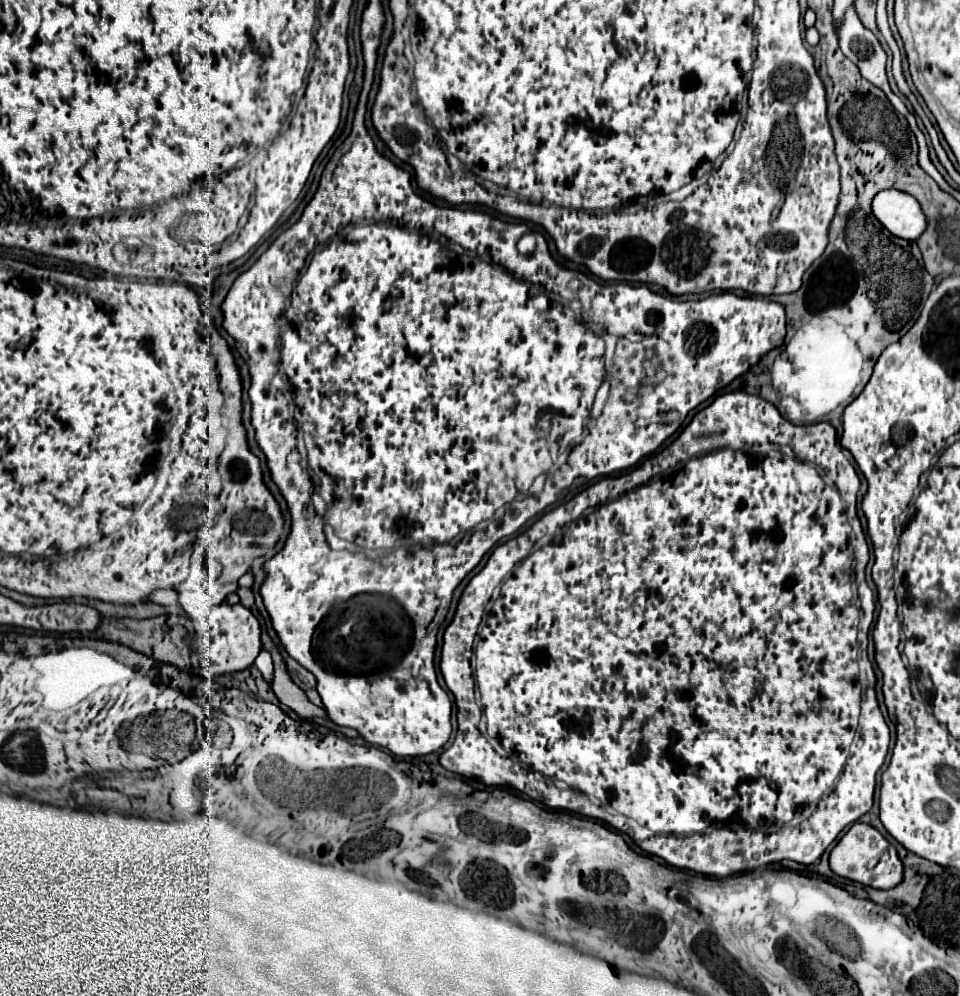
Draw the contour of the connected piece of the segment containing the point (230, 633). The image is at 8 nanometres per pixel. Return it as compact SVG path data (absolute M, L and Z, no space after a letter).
M226 602L212 608L212 646L210 646L210 658L218 658L218 674L230 674L246 670L254 664L254 658L260 652L260 624L256 616L244 608L242 604L230 606Z

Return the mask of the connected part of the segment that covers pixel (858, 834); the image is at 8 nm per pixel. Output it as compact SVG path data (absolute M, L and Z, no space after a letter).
M856 822L832 848L830 868L834 874L842 878L848 878L878 890L890 890L902 882L902 862L898 858L896 848L874 826L862 824L862 822Z

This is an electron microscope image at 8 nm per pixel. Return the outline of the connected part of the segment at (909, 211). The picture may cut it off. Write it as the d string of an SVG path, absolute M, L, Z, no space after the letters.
M882 190L872 198L872 214L884 228L904 240L916 240L926 228L920 204L900 190Z

